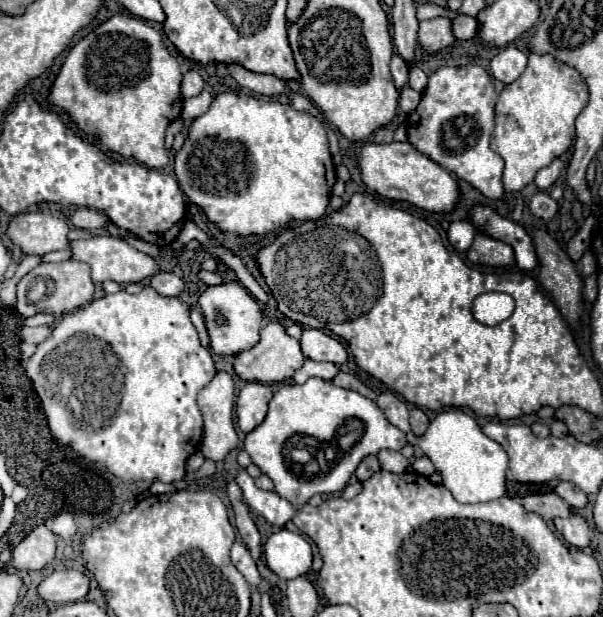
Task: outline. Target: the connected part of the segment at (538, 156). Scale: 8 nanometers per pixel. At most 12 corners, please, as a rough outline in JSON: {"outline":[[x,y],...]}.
{"outline":[[529,53],[499,93],[491,149],[521,191],[563,155],[581,77]]}

